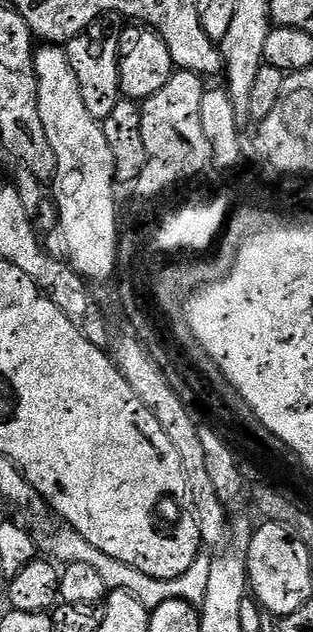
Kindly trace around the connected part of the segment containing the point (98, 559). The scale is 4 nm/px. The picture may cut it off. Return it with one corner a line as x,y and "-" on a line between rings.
59,528
53,533
39,534
39,548
43,552
45,549
49,553
45,553
49,558
64,565
87,563
88,566
94,567
94,571
98,571
98,575
102,575
102,583
106,583
109,591
114,589
126,591
130,595
134,595
134,599
138,599
138,603
142,603
149,611
158,608
159,605
167,601
185,601
197,607
203,606
206,583
210,580
210,567
213,558
211,552
201,551
194,559
194,563
190,563
190,568
187,571
182,571
182,575
178,575
174,579
154,579
154,575
142,575
142,571
138,571
134,567
126,567
126,563
118,563
118,559
110,559
110,555
102,555
102,551
98,551
98,547
86,543
86,539
82,539
82,535
78,535
72,529

